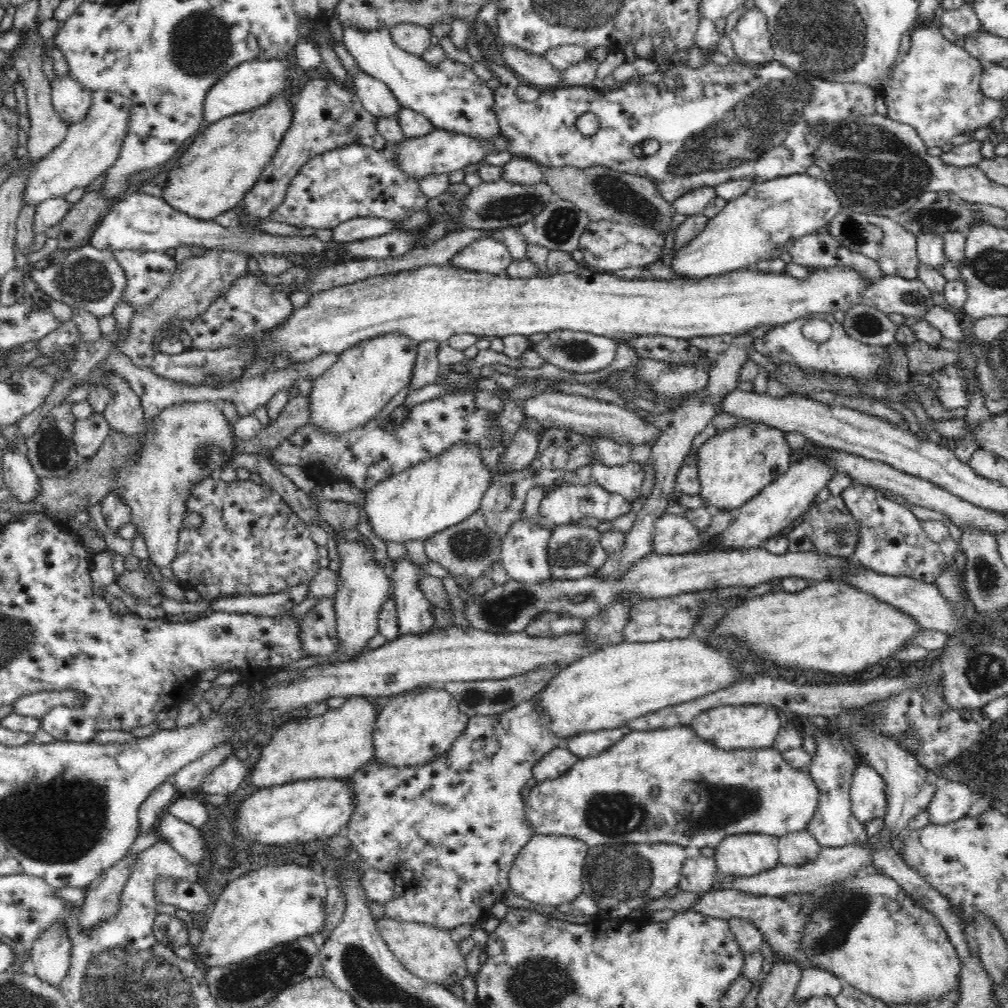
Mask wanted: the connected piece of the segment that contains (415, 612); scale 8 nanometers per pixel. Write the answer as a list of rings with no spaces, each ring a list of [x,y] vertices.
[[[408,555],[394,562],[395,568],[389,577],[394,587],[392,591],[400,635],[420,635],[433,631],[436,627],[433,605],[424,597],[419,584],[421,578],[428,574],[414,565]]]

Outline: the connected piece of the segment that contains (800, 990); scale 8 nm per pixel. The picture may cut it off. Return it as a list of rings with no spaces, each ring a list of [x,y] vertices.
[[[810,966],[807,969],[801,969],[801,979],[796,988],[791,1006],[798,1006],[807,1001],[807,998],[815,996],[823,997],[830,994],[832,982],[836,982],[837,977],[828,971]]]

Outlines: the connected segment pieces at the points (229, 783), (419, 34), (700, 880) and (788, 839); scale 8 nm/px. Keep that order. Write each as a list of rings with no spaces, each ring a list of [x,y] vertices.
[[[232,755],[203,780],[201,787],[207,794],[228,796],[236,792],[238,785],[247,774],[250,773],[248,773],[244,761],[238,759],[236,755]]]
[[[402,22],[402,24],[392,26],[389,31],[396,46],[419,58],[431,45],[430,28],[427,26],[420,26],[419,24],[412,24],[411,22]]]
[[[714,857],[687,858],[682,866],[679,887],[682,892],[703,894],[710,891],[717,876]]]
[[[807,829],[785,834],[778,841],[779,863],[783,866],[812,864],[822,847]]]

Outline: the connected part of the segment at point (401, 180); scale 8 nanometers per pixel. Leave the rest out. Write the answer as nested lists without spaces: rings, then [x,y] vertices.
[[[348,144],[310,158],[288,184],[286,198],[270,213],[269,220],[284,222],[299,228],[329,228],[360,216],[372,216],[402,222],[426,207],[426,198],[417,180],[413,180],[397,164],[397,156],[386,147],[375,150],[362,145]]]

